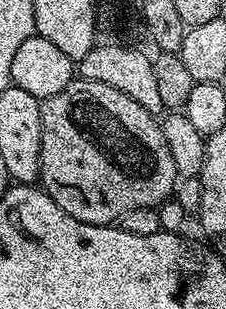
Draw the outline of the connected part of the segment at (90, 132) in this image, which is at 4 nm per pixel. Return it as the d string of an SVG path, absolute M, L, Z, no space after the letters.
M76 78L72 80L61 94L53 94L48 100L41 104L41 170L39 171L39 180L44 192L65 210L73 218L77 218L83 224L106 224L114 225L129 210L141 210L142 208L158 208L159 205L172 199L176 191L177 181L180 179L177 166L173 166L173 154L169 154L169 142L165 142L162 123L149 111L141 102L133 102L129 94L121 94L121 90L113 90L113 86L105 86L105 82L93 82Z

